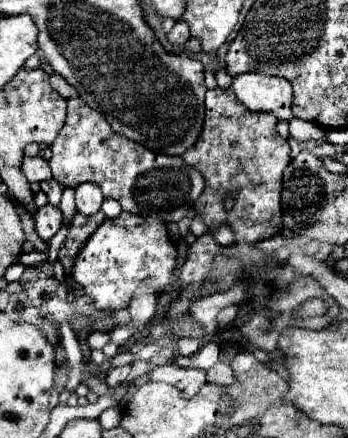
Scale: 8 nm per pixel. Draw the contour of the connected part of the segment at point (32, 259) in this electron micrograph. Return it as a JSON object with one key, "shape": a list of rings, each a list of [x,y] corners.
{"shape":[[[33,250],[33,252],[29,252],[29,254],[21,252],[21,254],[17,256],[17,262],[23,264],[23,266],[27,266],[27,268],[37,268],[37,266],[43,264],[45,260],[47,260],[47,256],[45,256],[43,252],[37,252],[37,250]]]}

